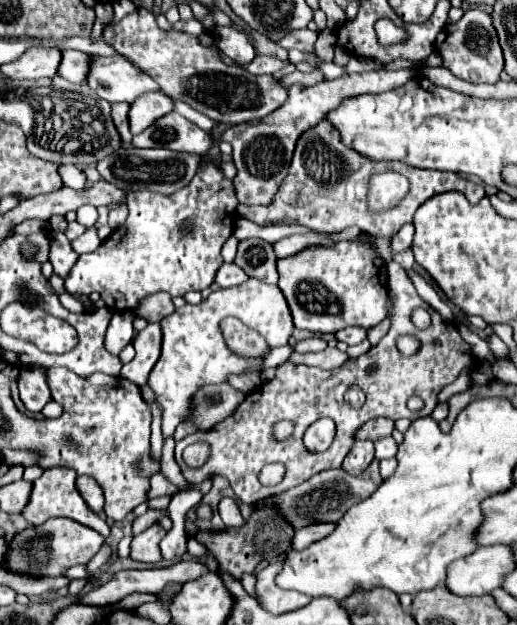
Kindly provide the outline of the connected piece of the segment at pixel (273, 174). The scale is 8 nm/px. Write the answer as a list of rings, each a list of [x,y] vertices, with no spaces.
[[[376,70],[376,72],[362,72],[362,74],[348,74],[336,80],[324,80],[314,86],[302,86],[294,84],[290,88],[288,100],[268,114],[266,118],[258,122],[244,122],[226,128],[218,140],[224,140],[232,144],[234,148],[234,166],[238,170],[234,178],[234,190],[236,198],[240,204],[260,204],[268,206],[270,200],[274,200],[274,194],[278,192],[280,182],[286,178],[292,154],[296,148],[298,138],[314,128],[322,116],[330,110],[334,110],[342,98],[358,96],[358,94],[378,94],[378,92],[388,92],[398,86],[404,86],[412,78],[410,70],[396,70],[396,72],[386,72],[386,70]]]

